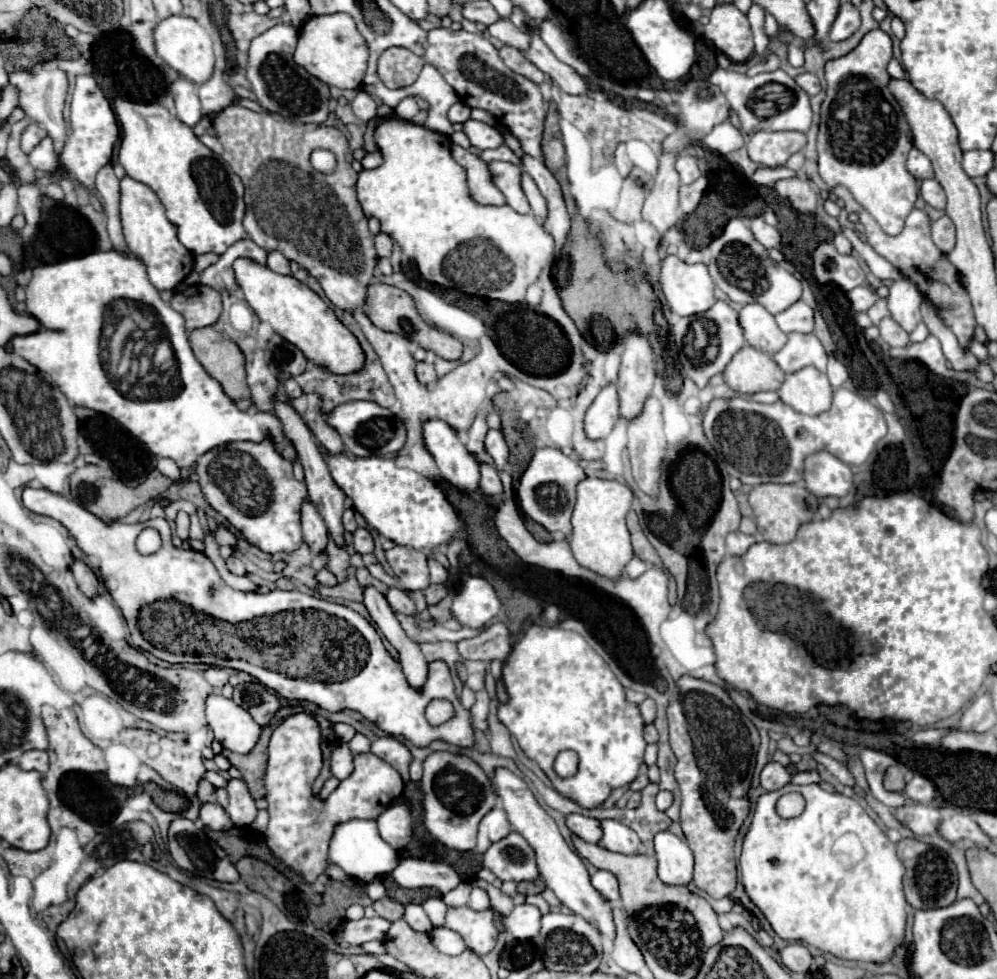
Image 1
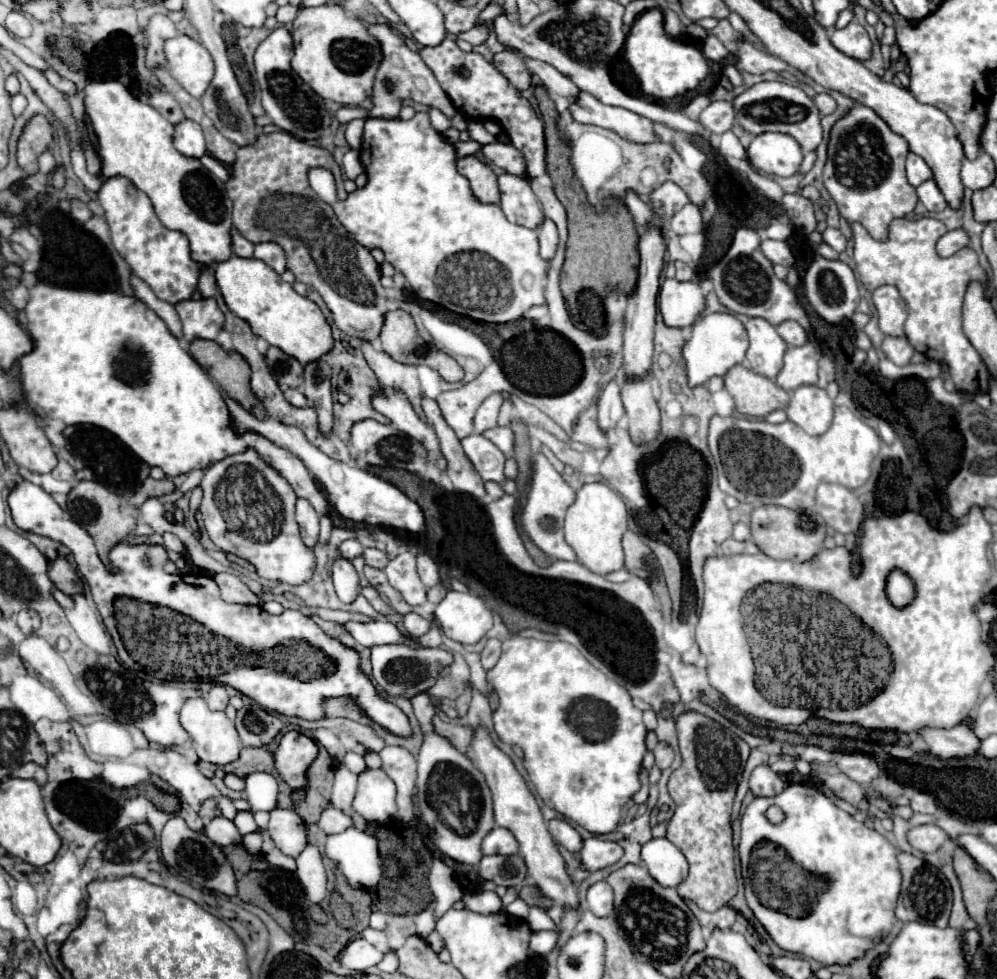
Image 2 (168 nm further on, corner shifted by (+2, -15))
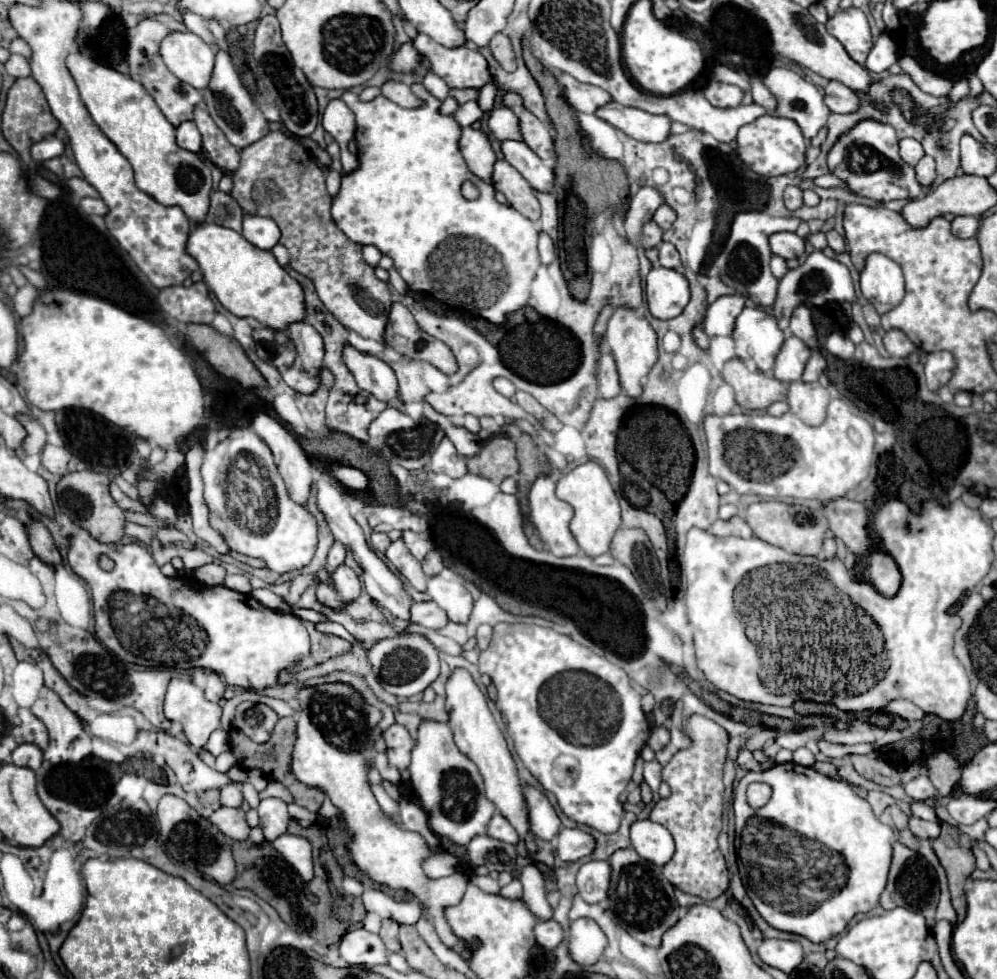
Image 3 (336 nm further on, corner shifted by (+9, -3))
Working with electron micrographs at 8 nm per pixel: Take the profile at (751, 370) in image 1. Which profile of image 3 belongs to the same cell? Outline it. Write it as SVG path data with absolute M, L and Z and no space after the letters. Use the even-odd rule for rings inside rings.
M739 358L725 362L721 374L723 380L735 390L735 400L741 408L763 410L777 400L785 400L787 396L787 382L781 382L759 370L749 370Z

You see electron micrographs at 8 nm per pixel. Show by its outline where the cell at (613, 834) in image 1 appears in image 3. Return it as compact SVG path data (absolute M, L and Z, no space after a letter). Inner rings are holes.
M563 828L557 836L557 854L565 862L575 862L583 856L589 856L595 846L595 838L579 828Z

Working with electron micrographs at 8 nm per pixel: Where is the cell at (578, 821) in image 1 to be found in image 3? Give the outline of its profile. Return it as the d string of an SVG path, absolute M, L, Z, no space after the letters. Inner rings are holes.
M525 786L525 798L529 804L531 832L541 840L553 840L561 830L561 820L543 792Z

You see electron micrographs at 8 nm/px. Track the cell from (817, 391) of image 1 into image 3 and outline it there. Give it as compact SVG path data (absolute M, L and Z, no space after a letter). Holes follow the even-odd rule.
M791 382L787 404L795 416L805 424L817 426L825 420L825 410L829 404L829 392L819 382Z

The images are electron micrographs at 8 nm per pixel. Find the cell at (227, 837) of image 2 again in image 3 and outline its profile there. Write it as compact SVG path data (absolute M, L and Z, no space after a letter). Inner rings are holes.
M219 808L209 816L209 822L215 824L231 840L245 840L249 834L245 812L241 808Z

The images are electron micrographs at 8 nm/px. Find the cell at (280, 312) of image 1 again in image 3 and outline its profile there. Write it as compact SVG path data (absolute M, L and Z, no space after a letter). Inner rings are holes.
M197 224L191 228L187 252L197 260L203 278L217 300L235 316L255 318L259 324L285 332L293 322L305 320L305 294L301 284L291 278L273 258L271 252L247 242L239 232L217 224Z

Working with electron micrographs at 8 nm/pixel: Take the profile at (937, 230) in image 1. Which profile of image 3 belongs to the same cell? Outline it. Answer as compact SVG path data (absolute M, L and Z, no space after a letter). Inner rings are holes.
M955 216L951 220L951 234L955 234L957 238L973 238L977 232L977 218L973 216Z

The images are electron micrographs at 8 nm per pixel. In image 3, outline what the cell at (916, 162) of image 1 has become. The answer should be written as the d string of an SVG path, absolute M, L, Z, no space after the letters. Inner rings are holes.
M903 138L903 140L899 140L899 150L901 150L901 158L903 158L909 166L915 166L915 164L925 156L923 146L921 146L917 140L913 140L913 138Z

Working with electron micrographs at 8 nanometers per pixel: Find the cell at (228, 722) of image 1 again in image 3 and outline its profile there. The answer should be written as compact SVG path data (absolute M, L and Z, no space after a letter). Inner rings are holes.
M171 680L165 696L165 716L183 726L185 738L203 748L217 728L221 728L221 706L205 700L203 690L189 680Z

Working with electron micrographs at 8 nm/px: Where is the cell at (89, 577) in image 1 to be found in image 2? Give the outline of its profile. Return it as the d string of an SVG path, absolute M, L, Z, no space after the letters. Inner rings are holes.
M56 558L48 562L48 578L54 582L58 590L62 590L68 596L82 592L82 580L78 578L76 570L70 566L66 558Z

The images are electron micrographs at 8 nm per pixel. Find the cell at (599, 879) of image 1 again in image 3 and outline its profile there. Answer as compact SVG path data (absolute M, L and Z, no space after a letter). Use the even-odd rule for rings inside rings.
M587 862L581 866L581 870L577 872L577 888L579 888L579 896L589 902L589 904L597 904L603 898L607 898L607 888L609 888L609 876L611 876L611 868L609 862Z

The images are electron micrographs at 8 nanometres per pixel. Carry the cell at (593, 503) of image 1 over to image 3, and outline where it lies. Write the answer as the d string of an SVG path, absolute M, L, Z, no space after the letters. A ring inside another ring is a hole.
M585 462L571 472L567 472L559 482L557 482L557 496L565 502L569 502L575 510L569 530L575 536L579 548L587 556L601 556L609 552L609 544L613 540L615 530L621 526L621 508L617 502L617 496L607 480L605 470L597 462Z

